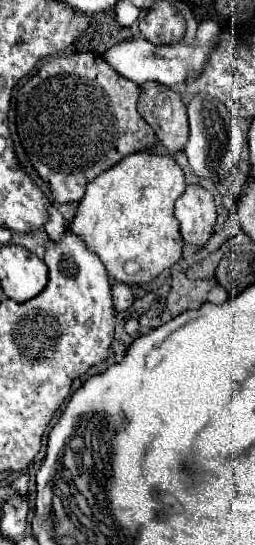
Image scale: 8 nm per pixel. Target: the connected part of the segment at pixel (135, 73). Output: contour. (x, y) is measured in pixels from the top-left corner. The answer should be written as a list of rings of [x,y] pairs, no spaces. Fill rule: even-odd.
[[[203,20],[197,28],[197,46],[185,46],[181,42],[177,44],[163,44],[163,46],[157,46],[157,44],[151,44],[147,42],[145,38],[139,38],[139,40],[129,40],[129,42],[121,42],[113,48],[109,48],[105,54],[103,54],[103,60],[117,72],[121,74],[123,78],[135,82],[135,84],[145,84],[145,82],[159,82],[163,86],[175,86],[175,84],[183,84],[187,80],[187,76],[191,72],[203,72],[207,60],[209,60],[209,54],[215,46],[215,40],[219,40],[219,24],[213,22],[213,20]]]

